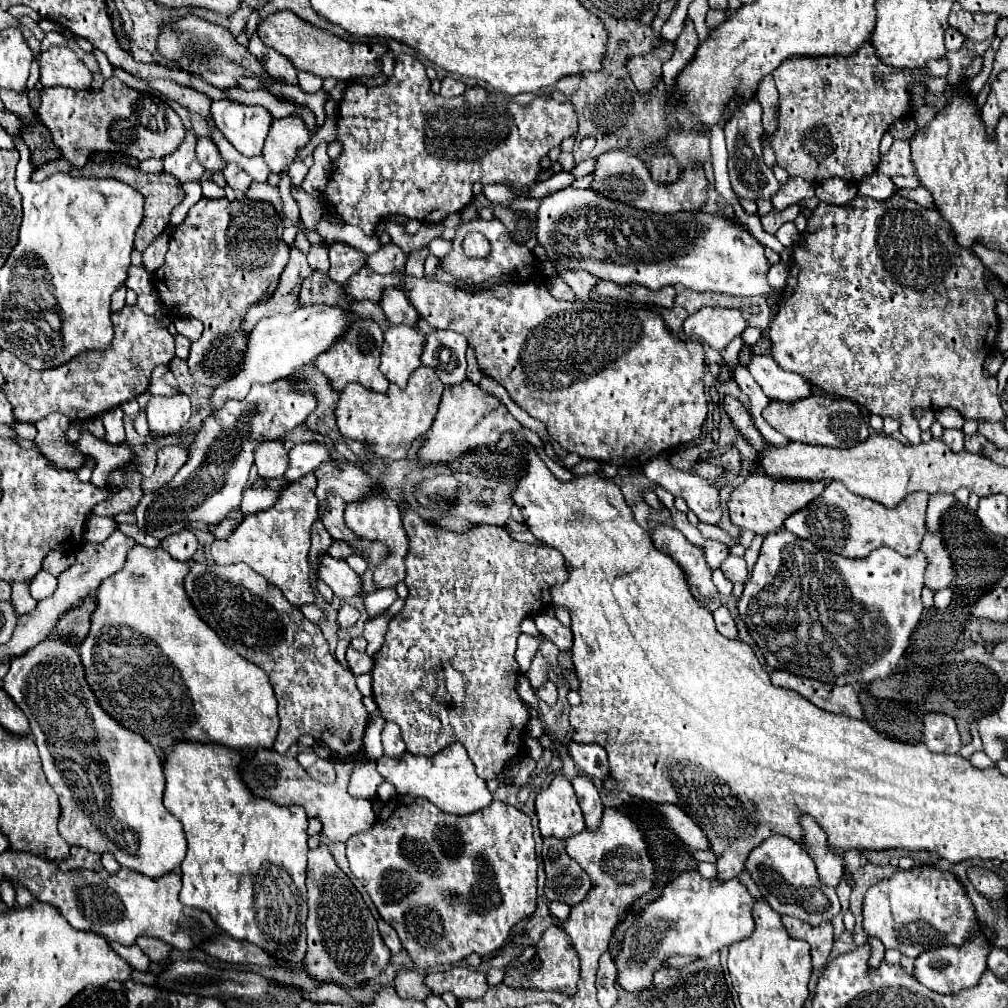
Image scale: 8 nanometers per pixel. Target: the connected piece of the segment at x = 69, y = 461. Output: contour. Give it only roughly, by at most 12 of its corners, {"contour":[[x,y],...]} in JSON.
{"contour":[[48,415],[36,443],[60,469],[80,471],[86,457],[64,439],[70,419]]}

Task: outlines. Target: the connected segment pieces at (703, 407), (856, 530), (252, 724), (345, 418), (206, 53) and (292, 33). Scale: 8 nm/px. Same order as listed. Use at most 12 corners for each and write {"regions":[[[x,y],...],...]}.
{"regions":[[[406,275],[564,451],[698,439],[704,349],[656,311]],[[842,483],[784,527],[816,547],[908,557],[926,535],[928,493],[888,509]],[[132,547],[80,645],[100,707],[154,747],[272,749],[268,675]],[[420,365],[406,389],[350,383],[340,433],[404,459],[434,421],[446,385]],[[194,15],[166,25],[158,51],[220,89],[268,79],[226,27]],[[292,11],[258,37],[298,71],[348,81],[380,75],[386,47],[348,43]]]}

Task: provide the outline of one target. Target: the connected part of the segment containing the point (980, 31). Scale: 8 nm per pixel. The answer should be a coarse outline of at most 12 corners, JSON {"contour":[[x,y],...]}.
{"contour":[[952,5],[950,27],[974,43],[992,39],[998,15]]}

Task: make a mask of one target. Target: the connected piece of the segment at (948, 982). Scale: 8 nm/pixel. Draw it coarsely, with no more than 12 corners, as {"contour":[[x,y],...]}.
{"contour":[[976,933],[916,957],[914,977],[936,993],[974,987],[990,953]]}

